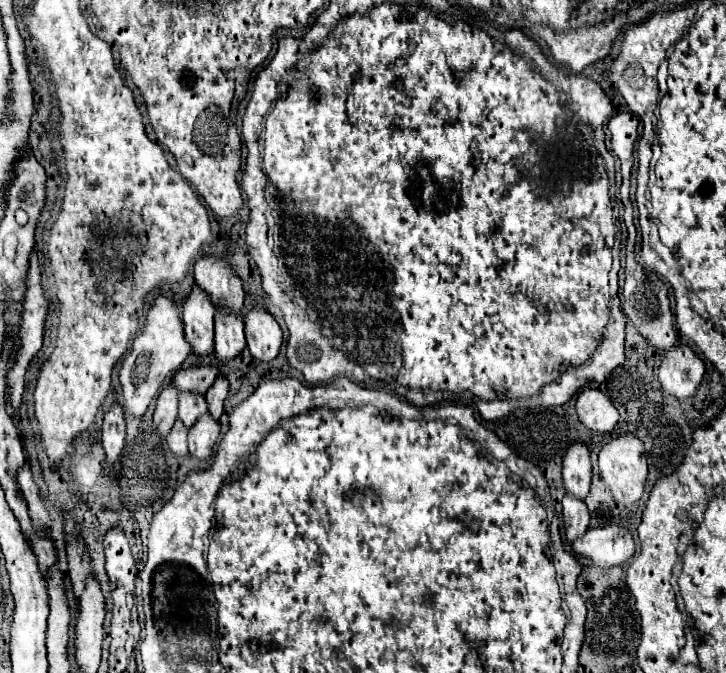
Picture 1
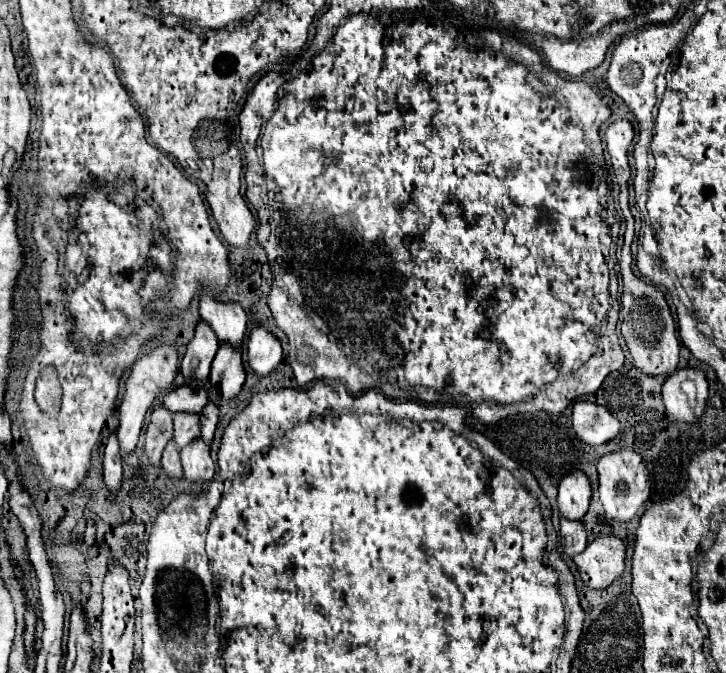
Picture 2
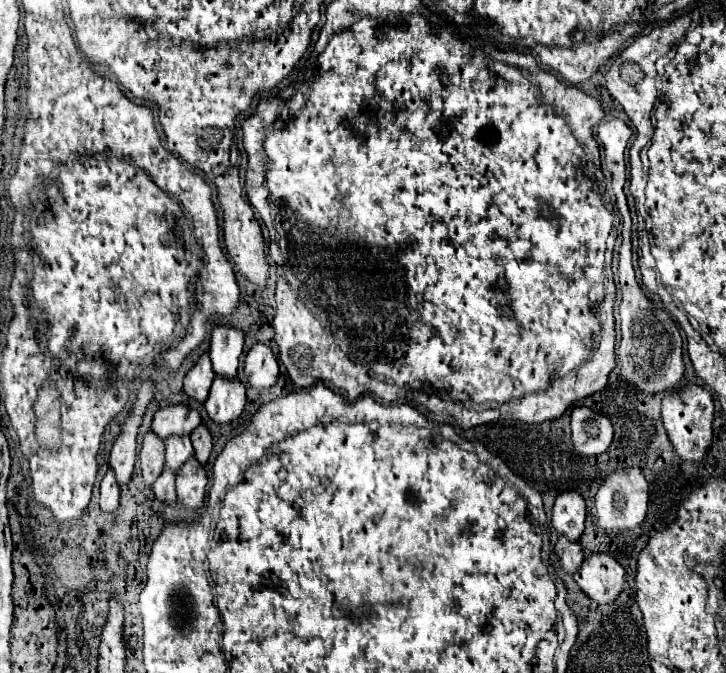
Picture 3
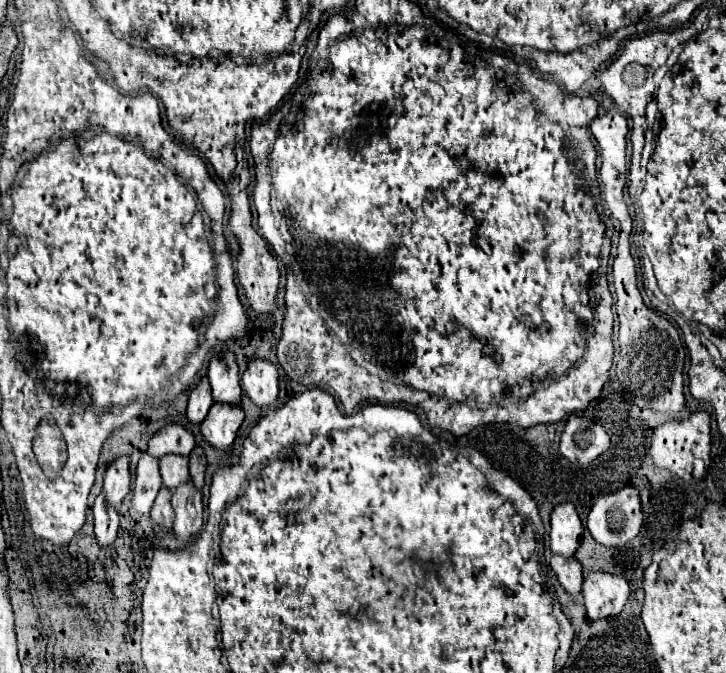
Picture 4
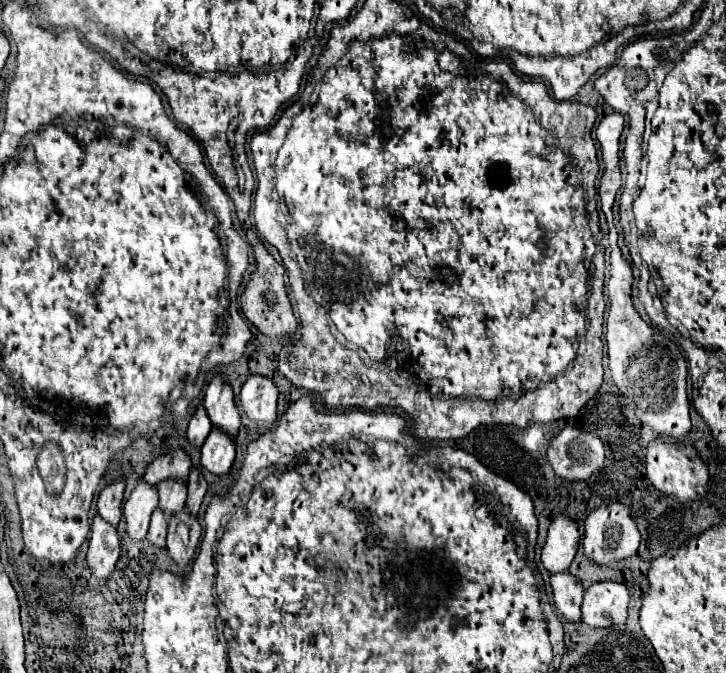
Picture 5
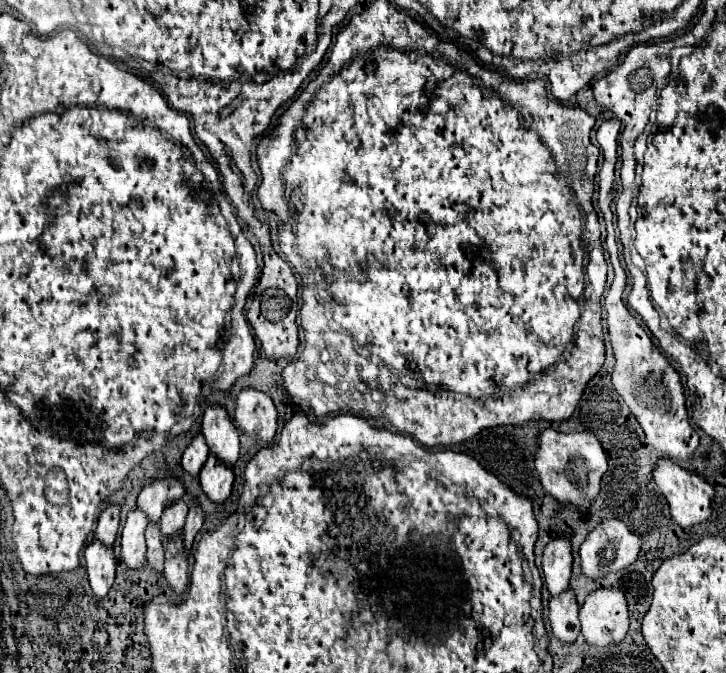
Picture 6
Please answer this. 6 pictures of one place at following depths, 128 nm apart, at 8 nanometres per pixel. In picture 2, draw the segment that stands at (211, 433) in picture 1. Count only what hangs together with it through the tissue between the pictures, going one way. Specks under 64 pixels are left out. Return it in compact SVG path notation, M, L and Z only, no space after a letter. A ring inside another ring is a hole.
M200 438L180 452L180 462L184 468L184 478L190 482L208 482L214 476L210 448Z

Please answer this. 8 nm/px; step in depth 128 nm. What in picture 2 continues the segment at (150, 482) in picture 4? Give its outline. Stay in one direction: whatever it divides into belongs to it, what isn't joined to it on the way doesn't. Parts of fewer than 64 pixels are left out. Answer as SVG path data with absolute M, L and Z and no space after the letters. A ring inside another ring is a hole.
M164 406L154 408L146 436L144 436L144 452L152 466L160 464L162 450L166 448L168 440L172 440L172 432L174 432L172 430L172 414Z

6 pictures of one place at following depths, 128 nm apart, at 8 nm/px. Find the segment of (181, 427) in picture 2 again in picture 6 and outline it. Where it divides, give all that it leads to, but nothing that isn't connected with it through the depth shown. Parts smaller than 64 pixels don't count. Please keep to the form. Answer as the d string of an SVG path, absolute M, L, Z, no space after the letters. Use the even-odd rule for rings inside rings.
M178 500L170 508L166 508L162 514L162 520L160 520L162 536L172 538L174 534L180 534L186 524L186 516L188 516L188 506L182 500Z

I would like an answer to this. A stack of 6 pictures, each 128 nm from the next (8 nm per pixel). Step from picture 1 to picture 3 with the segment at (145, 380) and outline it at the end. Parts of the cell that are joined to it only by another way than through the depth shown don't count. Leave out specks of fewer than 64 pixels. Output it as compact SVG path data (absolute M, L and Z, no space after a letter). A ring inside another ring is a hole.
M144 382L138 392L136 406L132 408L130 418L122 426L122 434L116 438L114 448L110 452L110 468L118 480L118 486L128 484L128 480L132 476L132 468L134 468L134 460L136 460L136 434L142 424L142 414L146 410L150 398L152 398L152 382Z

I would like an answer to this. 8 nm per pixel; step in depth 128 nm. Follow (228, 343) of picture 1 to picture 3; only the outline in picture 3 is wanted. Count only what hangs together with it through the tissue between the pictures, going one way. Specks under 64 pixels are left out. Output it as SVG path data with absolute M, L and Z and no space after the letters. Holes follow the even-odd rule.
M216 378L212 388L210 388L210 396L204 404L208 418L216 424L216 426L226 426L232 424L240 418L240 414L244 412L246 406L246 390L244 384L240 380L220 380Z

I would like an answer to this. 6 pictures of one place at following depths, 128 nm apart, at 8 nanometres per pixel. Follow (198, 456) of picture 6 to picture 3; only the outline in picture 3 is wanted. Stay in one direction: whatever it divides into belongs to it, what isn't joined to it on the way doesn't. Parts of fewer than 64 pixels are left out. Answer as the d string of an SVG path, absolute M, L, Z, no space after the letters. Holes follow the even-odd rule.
M204 354L204 356L198 360L198 364L186 374L186 378L184 378L184 392L186 392L190 398L194 398L194 400L198 400L200 404L204 404L206 398L208 398L212 380L214 380L212 364L210 364L208 354Z

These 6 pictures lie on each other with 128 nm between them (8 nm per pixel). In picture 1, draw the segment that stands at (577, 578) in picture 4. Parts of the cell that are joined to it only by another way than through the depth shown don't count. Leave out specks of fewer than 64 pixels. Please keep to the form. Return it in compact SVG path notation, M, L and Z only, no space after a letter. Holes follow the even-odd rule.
M564 496L562 498L562 518L564 518L564 528L566 528L566 540L570 544L578 540L580 536L584 536L584 532L588 530L590 516L588 516L588 508L584 500Z

